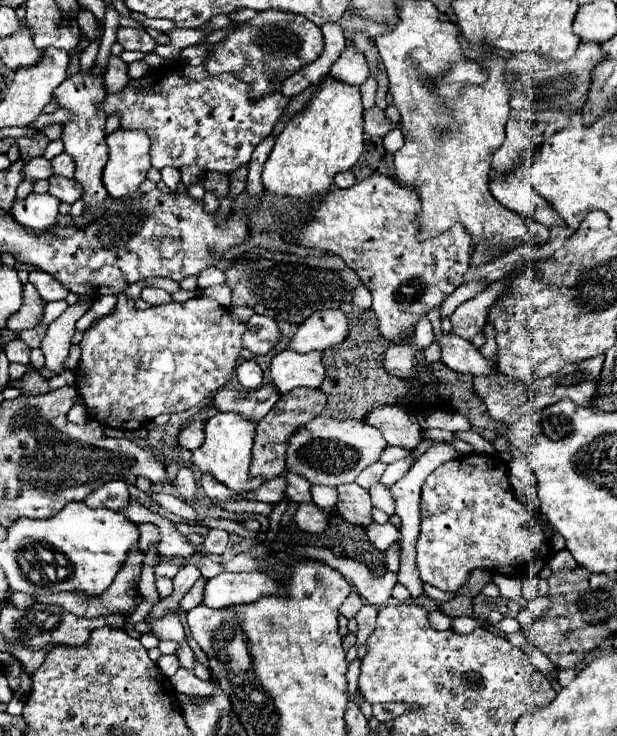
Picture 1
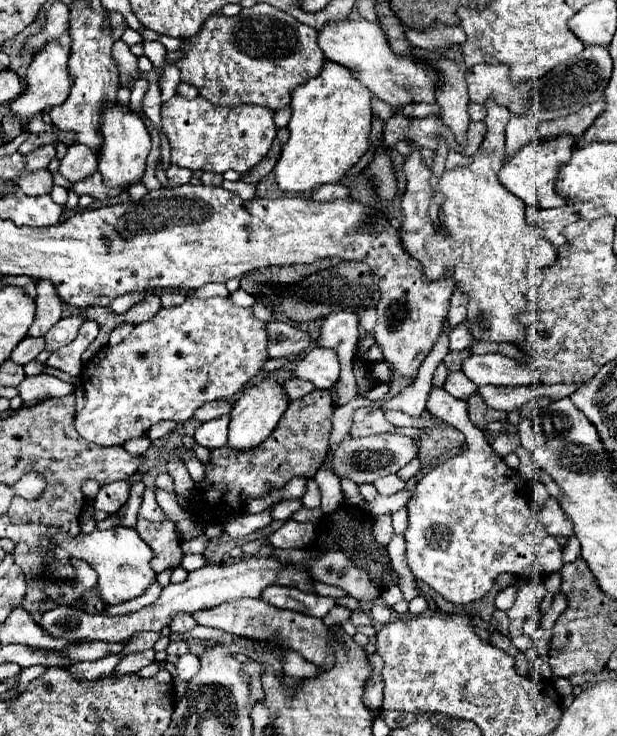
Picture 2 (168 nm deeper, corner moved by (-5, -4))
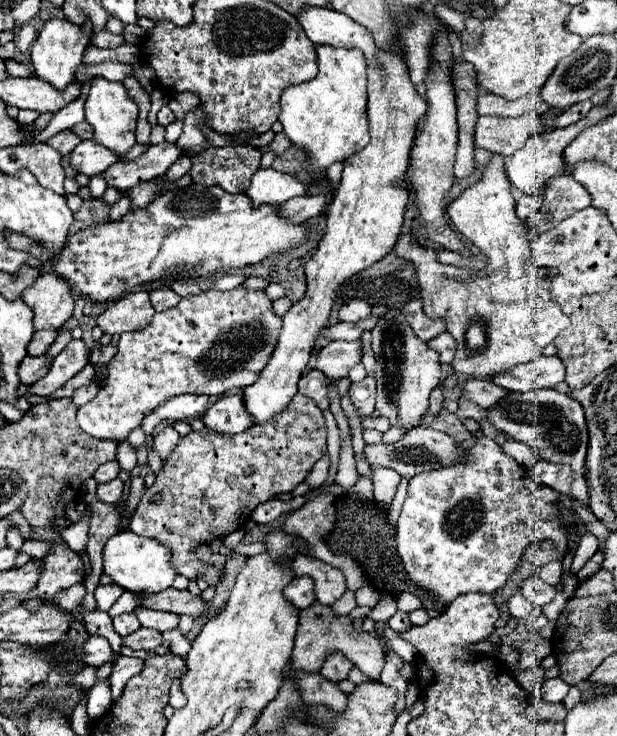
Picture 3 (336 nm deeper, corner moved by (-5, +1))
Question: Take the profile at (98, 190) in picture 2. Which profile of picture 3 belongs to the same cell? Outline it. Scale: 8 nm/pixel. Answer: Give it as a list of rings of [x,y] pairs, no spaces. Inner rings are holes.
[[[162,142],[158,146],[150,146],[136,160],[130,160],[130,162],[118,160],[110,168],[106,168],[106,172],[102,172],[102,176],[110,188],[116,188],[120,192],[130,190],[144,180],[162,176],[168,170],[168,166],[172,166],[176,162],[176,158],[180,154],[182,152],[178,150],[176,144]]]

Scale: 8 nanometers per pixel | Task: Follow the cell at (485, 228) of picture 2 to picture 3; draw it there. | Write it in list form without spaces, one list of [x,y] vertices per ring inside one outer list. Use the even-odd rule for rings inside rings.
[[[492,154],[482,176],[470,188],[466,188],[454,202],[448,204],[446,214],[450,216],[458,232],[486,256],[484,268],[472,270],[472,268],[458,268],[458,266],[442,264],[438,260],[436,250],[420,246],[414,240],[412,232],[400,234],[394,246],[394,252],[402,256],[404,260],[410,260],[414,268],[418,268],[418,288],[420,288],[426,316],[444,318],[446,330],[456,338],[458,350],[452,360],[454,370],[468,374],[468,376],[490,378],[492,374],[510,370],[516,364],[536,360],[538,356],[542,356],[542,350],[546,348],[546,344],[550,344],[560,330],[570,326],[570,318],[560,310],[560,306],[550,298],[550,292],[548,292],[548,284],[550,284],[552,274],[556,274],[556,268],[538,268],[530,262],[530,240],[526,240],[524,220],[516,216],[516,200],[512,196],[512,184],[508,182],[504,174],[502,154]],[[472,320],[480,320],[486,326],[486,346],[482,350],[468,350],[466,346],[466,330],[472,324]]]

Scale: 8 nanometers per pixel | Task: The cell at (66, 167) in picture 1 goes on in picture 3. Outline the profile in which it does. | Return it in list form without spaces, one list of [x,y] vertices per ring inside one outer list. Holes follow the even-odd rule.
[[[82,140],[78,148],[74,148],[74,152],[70,154],[70,166],[86,176],[102,174],[116,160],[118,158],[114,152],[94,144],[92,140]]]

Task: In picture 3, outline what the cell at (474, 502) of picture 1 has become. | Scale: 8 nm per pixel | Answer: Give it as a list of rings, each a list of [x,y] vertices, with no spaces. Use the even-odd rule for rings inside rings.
[[[478,436],[476,442],[472,444],[472,448],[468,448],[468,454],[462,460],[454,462],[452,466],[438,468],[434,472],[424,472],[424,474],[418,474],[418,476],[410,478],[408,498],[404,502],[404,508],[402,508],[402,514],[398,518],[398,526],[396,526],[396,550],[398,550],[400,558],[402,558],[402,564],[404,564],[404,570],[408,572],[408,576],[418,586],[422,586],[426,590],[434,590],[442,598],[444,604],[450,604],[460,594],[468,594],[468,592],[492,594],[494,590],[498,590],[500,586],[504,586],[504,582],[508,580],[508,576],[516,568],[516,564],[518,564],[524,548],[530,546],[530,544],[536,544],[536,542],[542,542],[542,540],[550,540],[558,552],[566,552],[566,526],[560,522],[558,512],[560,512],[558,510],[558,492],[554,492],[552,488],[548,488],[542,482],[538,482],[536,478],[532,478],[528,474],[528,468],[520,466],[514,458],[506,456],[492,438]]]

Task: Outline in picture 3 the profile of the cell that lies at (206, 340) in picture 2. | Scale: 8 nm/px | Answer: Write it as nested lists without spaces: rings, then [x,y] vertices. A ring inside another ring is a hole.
[[[238,286],[228,292],[206,290],[202,294],[182,298],[176,308],[154,314],[146,328],[120,336],[118,352],[106,364],[104,384],[100,384],[96,398],[78,408],[78,424],[94,438],[124,442],[128,434],[140,426],[148,412],[156,410],[178,394],[222,396],[238,388],[246,388],[256,382],[258,374],[268,364],[280,326],[282,318],[272,312],[272,302],[262,290],[244,290]]]

